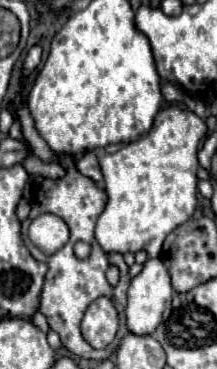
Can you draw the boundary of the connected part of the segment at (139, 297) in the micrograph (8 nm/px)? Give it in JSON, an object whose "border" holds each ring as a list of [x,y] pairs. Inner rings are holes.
{"border":[[[148,258],[142,272],[130,282],[126,318],[134,334],[152,334],[162,320],[174,288],[170,274],[160,258]]]}

